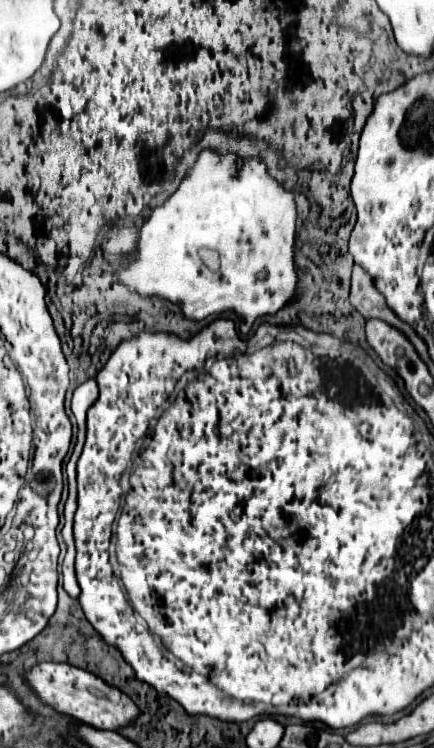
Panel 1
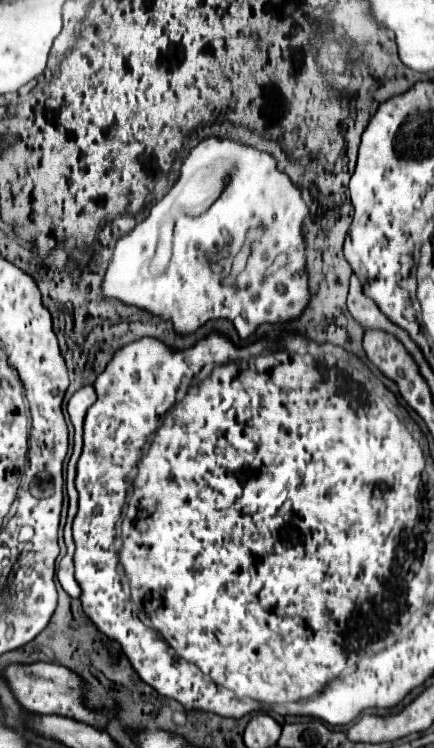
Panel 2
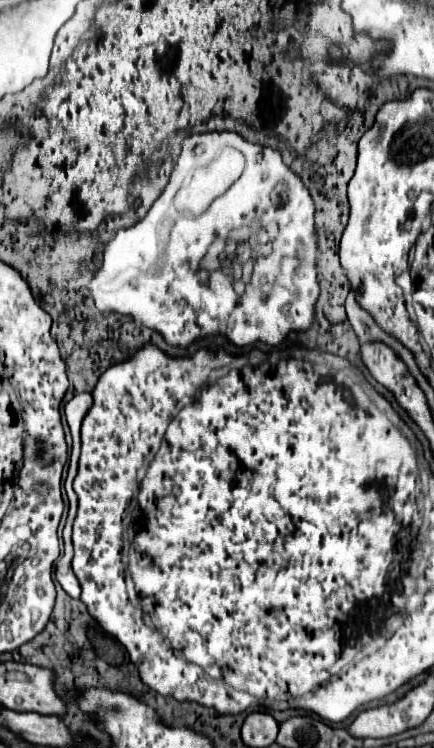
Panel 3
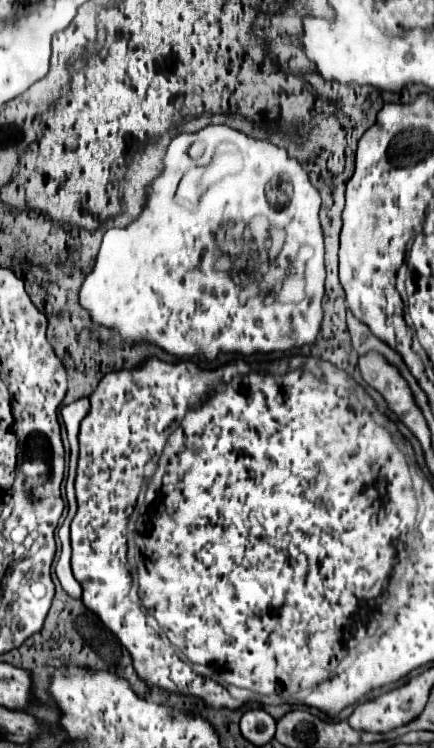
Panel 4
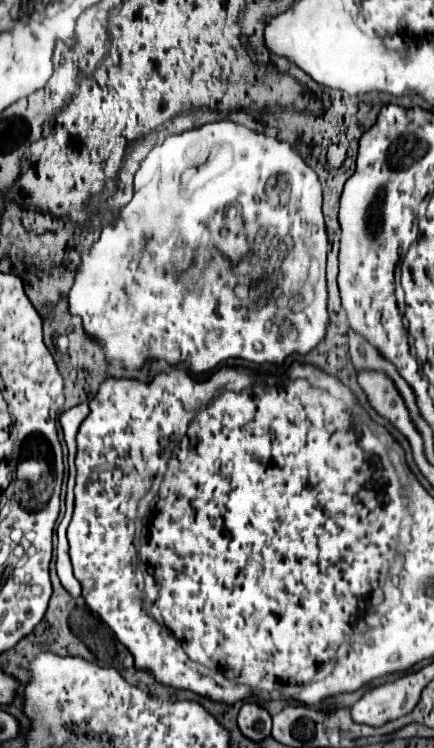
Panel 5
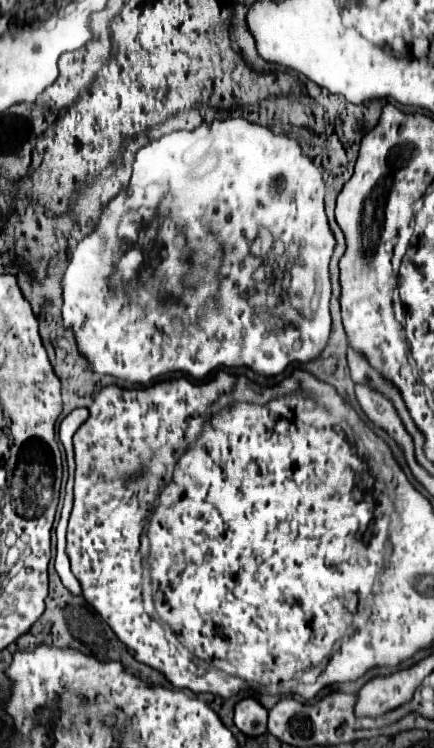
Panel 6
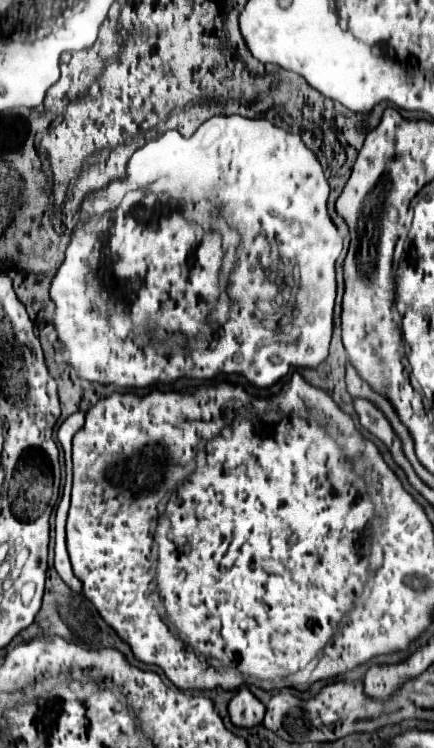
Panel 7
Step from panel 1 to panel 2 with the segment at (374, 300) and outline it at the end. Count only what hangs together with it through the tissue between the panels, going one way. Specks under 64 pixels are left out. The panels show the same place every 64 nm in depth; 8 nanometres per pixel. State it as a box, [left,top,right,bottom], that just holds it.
[348,276,396,332]

